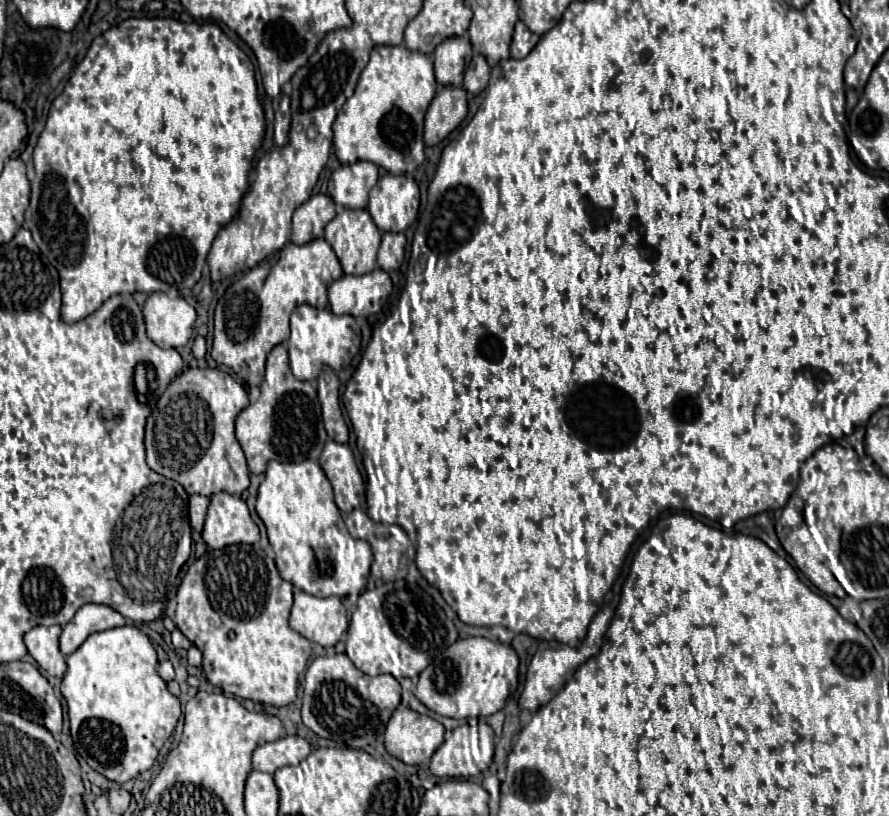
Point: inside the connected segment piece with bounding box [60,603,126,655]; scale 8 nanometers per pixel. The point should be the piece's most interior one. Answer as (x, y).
(91, 618)

